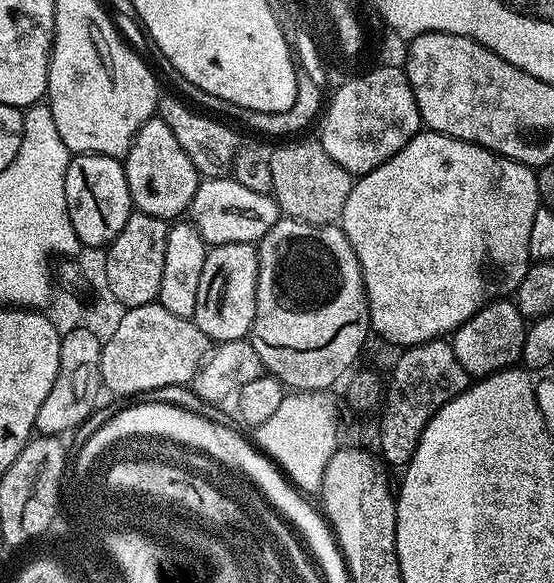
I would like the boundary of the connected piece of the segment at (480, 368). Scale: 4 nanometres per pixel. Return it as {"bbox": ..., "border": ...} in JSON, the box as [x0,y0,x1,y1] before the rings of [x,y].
{"bbox":[451,301,527,380],"border":[[[486,301],[458,330],[451,335],[451,345],[459,364],[468,372],[470,379],[480,380],[500,370],[516,367],[521,362],[523,340],[527,329],[526,319],[522,318],[516,301]]]}

